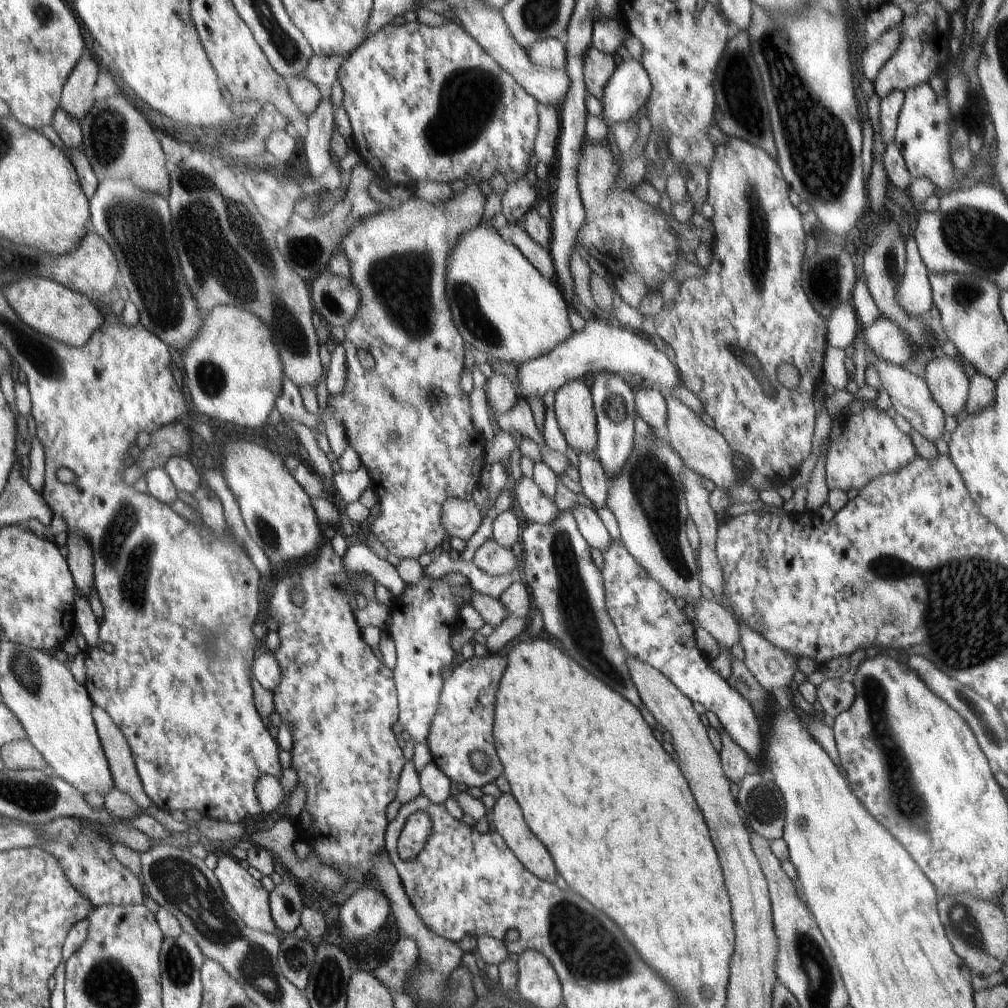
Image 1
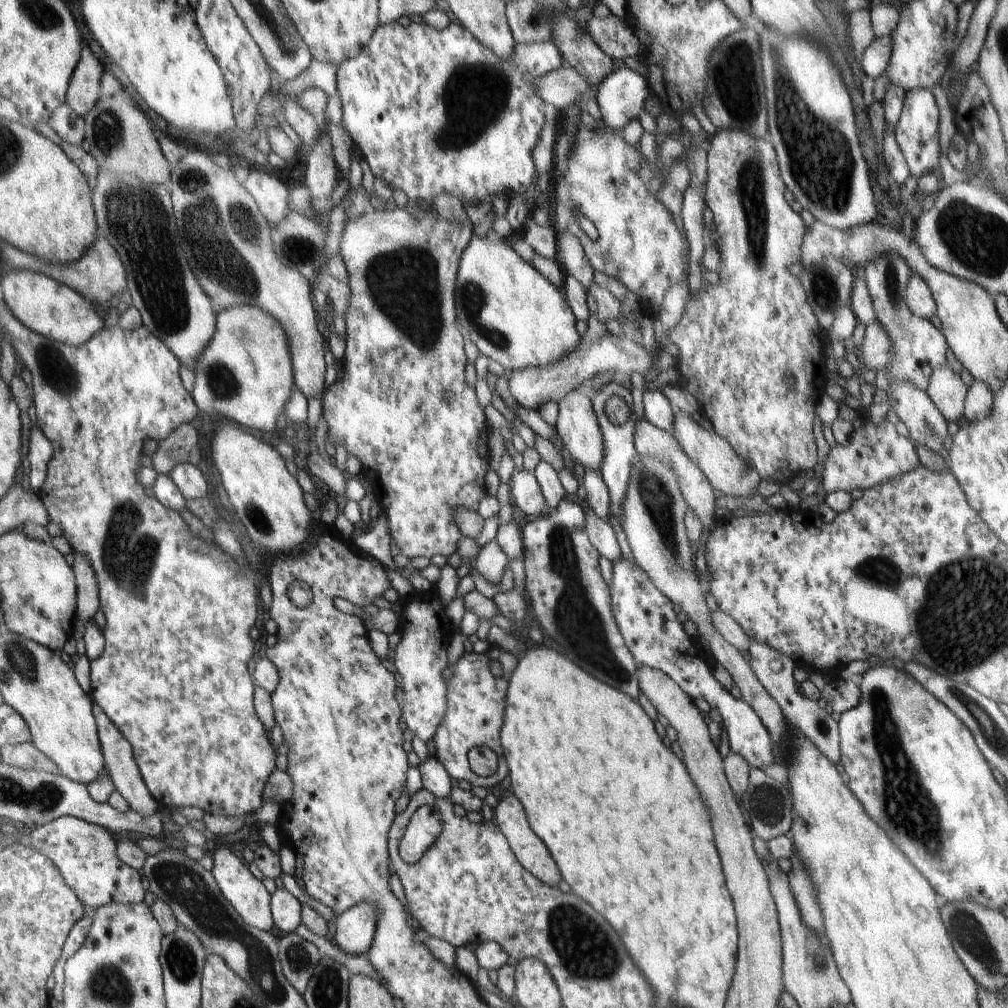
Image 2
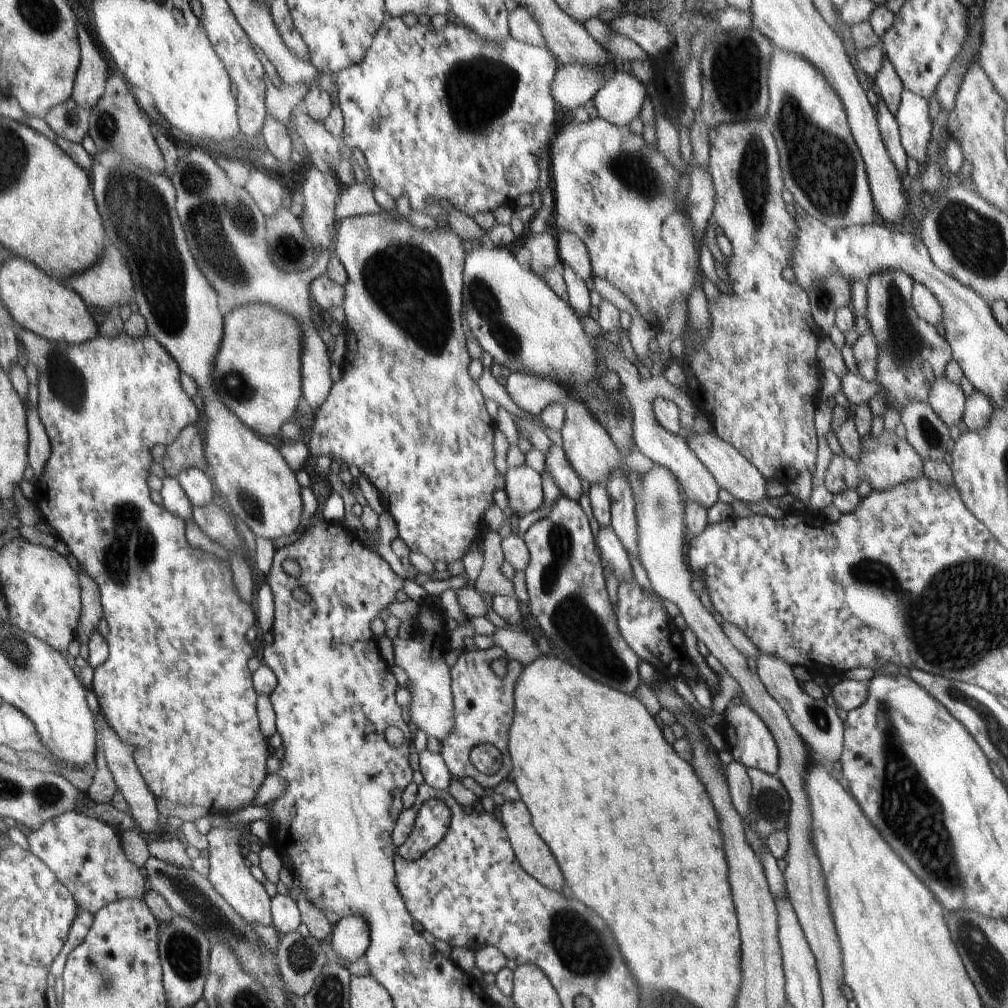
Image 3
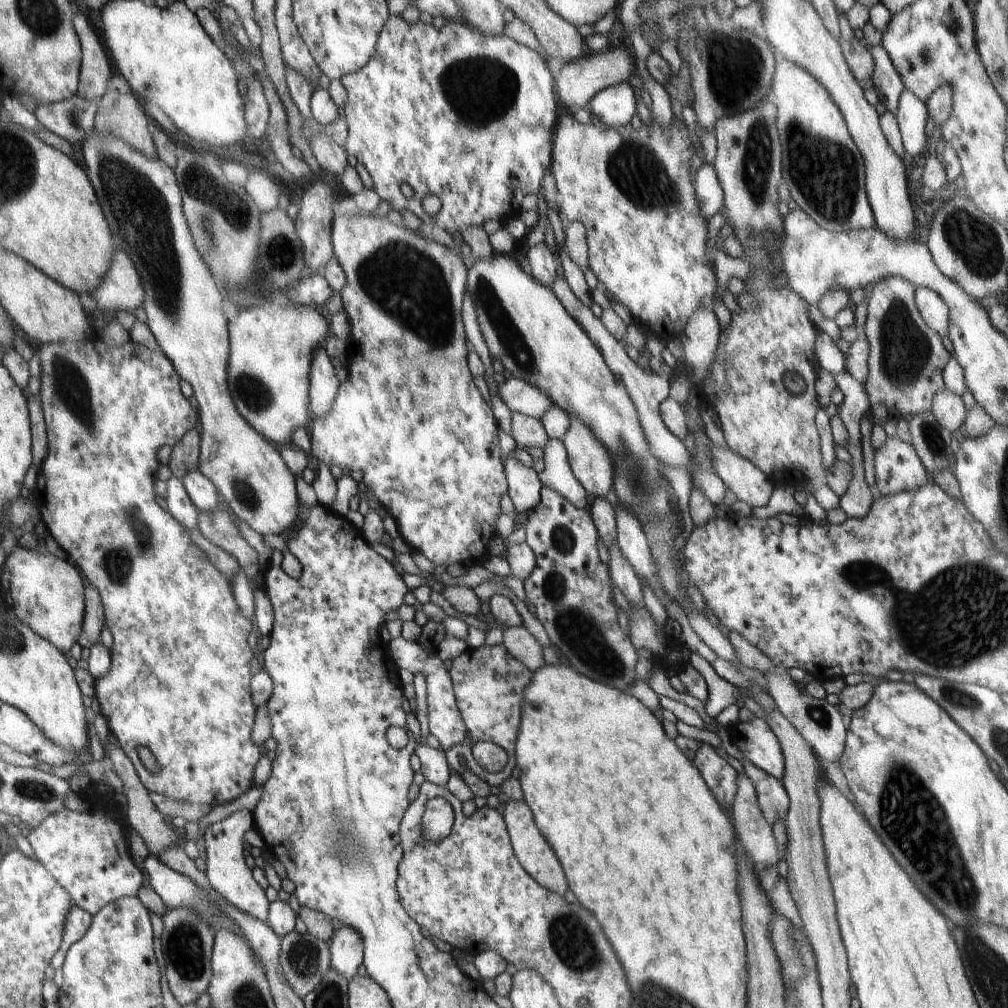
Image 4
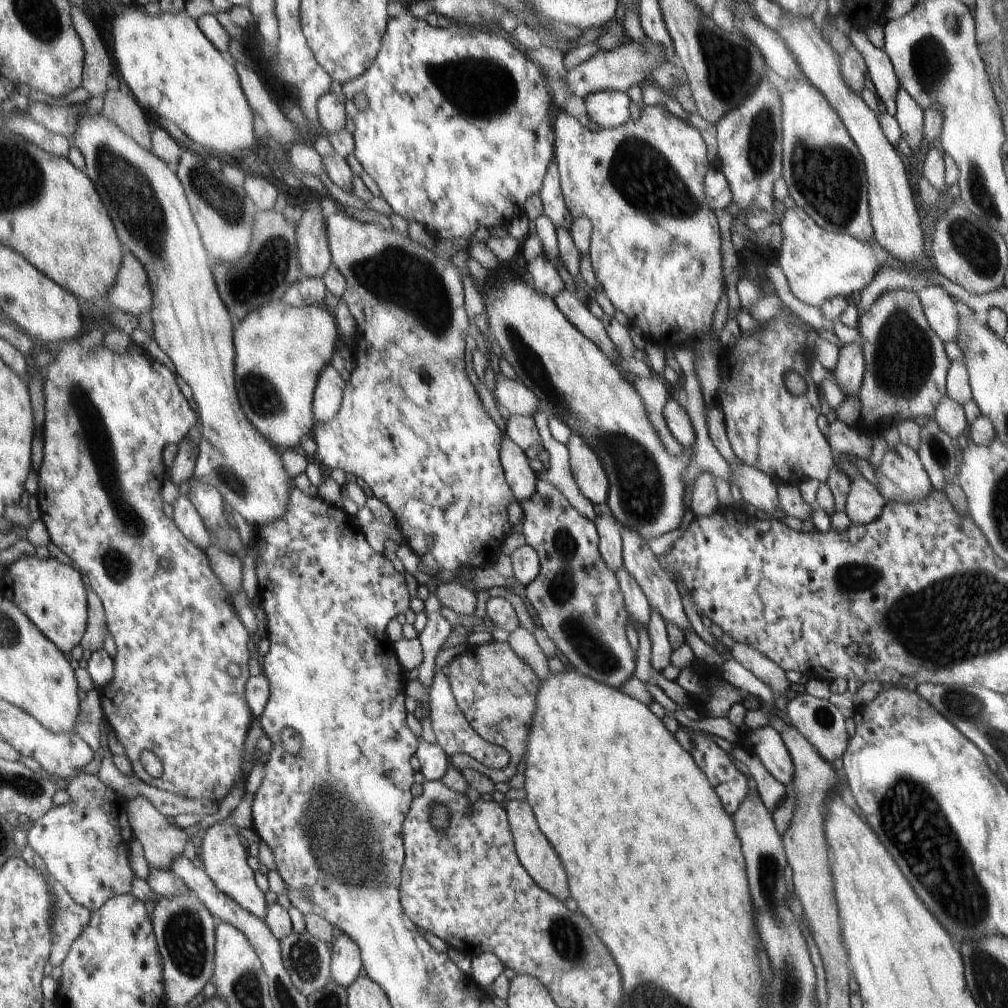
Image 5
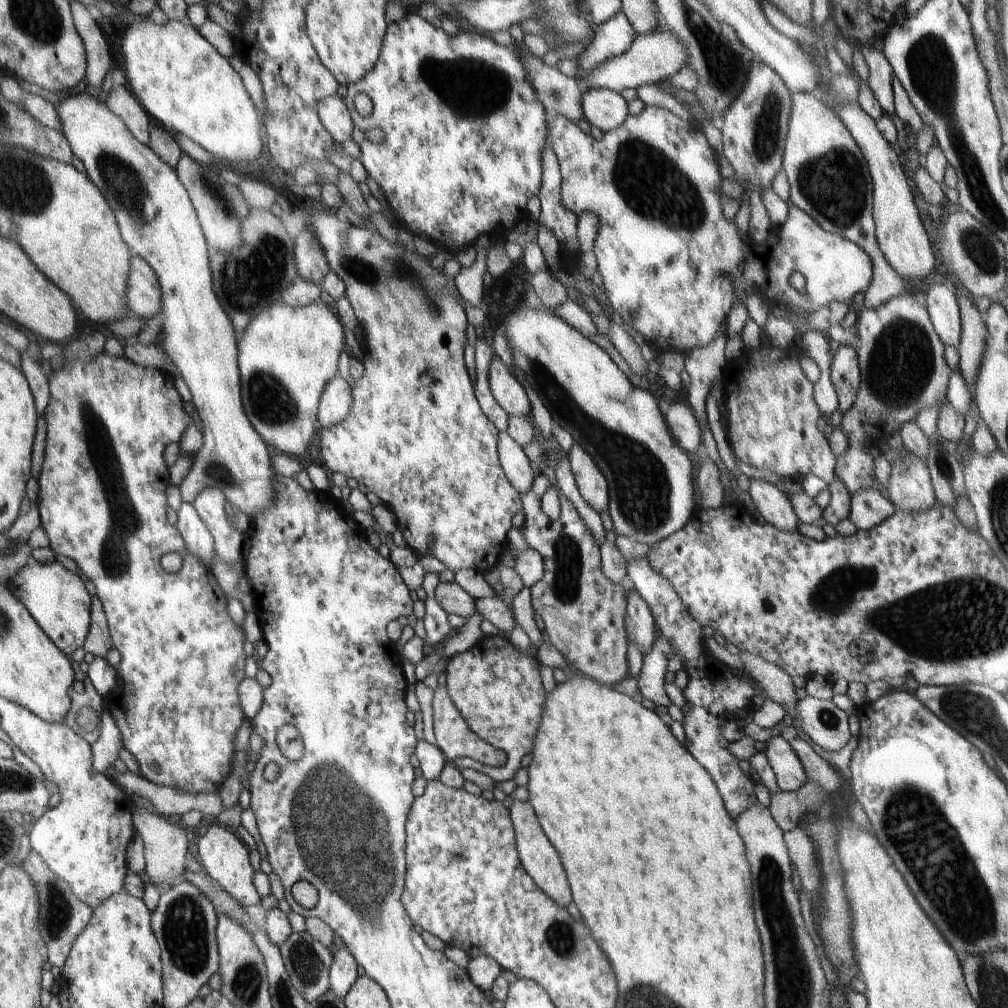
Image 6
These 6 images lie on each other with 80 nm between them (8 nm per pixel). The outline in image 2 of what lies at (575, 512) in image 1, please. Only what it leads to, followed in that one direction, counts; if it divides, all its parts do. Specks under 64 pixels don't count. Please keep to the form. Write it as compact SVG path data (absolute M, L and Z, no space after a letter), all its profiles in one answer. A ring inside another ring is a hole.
M591 509L585 513L585 530L597 552L612 563L622 559L621 547L609 522L602 521Z

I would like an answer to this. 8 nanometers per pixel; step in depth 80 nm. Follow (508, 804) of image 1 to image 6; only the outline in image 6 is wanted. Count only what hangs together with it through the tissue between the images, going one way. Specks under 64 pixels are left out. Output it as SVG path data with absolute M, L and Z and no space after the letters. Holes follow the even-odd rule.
M514 800L512 806L509 808L509 813L515 830L519 859L524 870L529 874L530 878L533 878L536 886L546 896L549 896L554 902L557 902L558 906L566 909L573 898L571 888L568 886L568 880L566 880L567 874L564 872L561 858L558 858L556 849L544 834L536 818L533 806L529 801Z

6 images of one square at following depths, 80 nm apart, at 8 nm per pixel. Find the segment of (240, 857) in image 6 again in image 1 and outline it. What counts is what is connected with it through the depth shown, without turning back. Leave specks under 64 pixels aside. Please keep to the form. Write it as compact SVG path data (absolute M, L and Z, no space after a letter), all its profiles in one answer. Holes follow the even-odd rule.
M220 856L218 865L214 868L214 875L221 887L222 893L226 901L234 913L253 930L264 932L266 934L276 934L277 927L272 919L270 912L269 893L264 889L264 886L253 878L233 856Z

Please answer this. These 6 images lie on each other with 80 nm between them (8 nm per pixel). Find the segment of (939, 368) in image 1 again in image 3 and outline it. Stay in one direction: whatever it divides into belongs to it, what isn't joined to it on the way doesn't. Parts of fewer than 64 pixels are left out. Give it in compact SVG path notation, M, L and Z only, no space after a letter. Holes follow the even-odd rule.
M945 375L940 376L933 386L930 386L929 404L948 429L961 426L965 402L966 396L961 386L950 382Z

